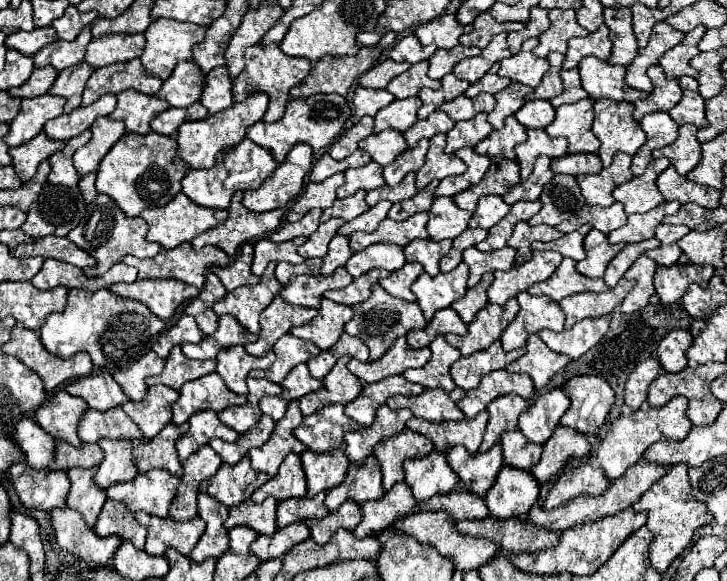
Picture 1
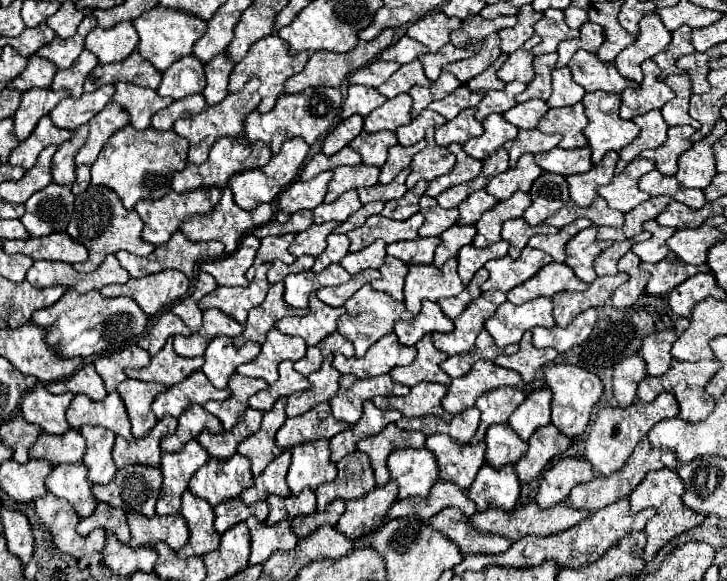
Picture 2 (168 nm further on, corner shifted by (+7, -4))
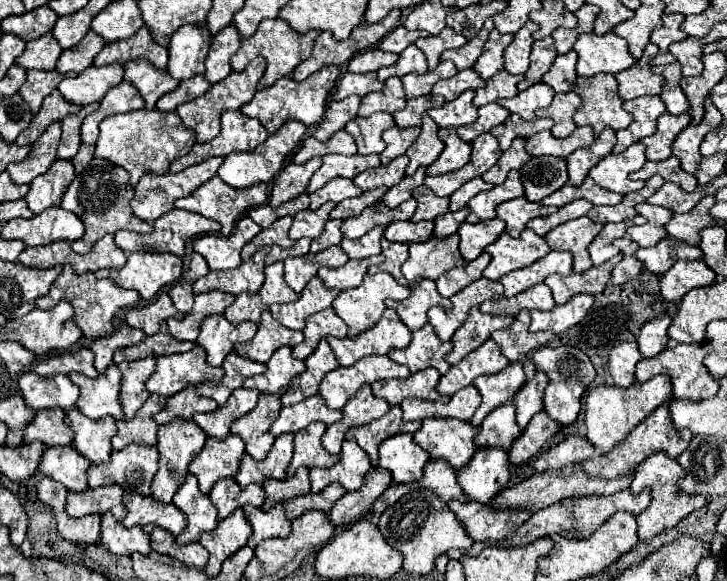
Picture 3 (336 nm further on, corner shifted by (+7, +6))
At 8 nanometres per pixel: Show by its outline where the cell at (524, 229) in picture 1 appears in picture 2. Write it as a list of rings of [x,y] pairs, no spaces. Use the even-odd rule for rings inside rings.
[[[515,218],[515,220],[507,220],[507,224],[503,224],[501,238],[511,244],[509,246],[509,256],[517,258],[521,254],[521,250],[527,246],[531,236],[535,236],[535,234],[555,234],[555,232],[559,232],[559,230],[549,226],[549,224],[529,226],[523,218]]]

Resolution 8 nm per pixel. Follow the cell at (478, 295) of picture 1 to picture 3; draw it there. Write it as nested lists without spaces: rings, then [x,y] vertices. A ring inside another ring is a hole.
[[[483,252],[477,260],[469,262],[467,266],[463,268],[457,268],[457,270],[451,270],[451,272],[445,272],[443,276],[437,278],[437,292],[443,296],[443,298],[451,298],[455,296],[459,290],[463,290],[465,286],[469,286],[471,282],[479,280],[485,266],[491,262],[491,256],[487,252]]]

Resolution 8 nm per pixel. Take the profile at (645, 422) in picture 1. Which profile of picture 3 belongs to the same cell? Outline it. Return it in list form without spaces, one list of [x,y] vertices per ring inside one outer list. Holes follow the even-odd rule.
[[[655,376],[645,384],[635,384],[633,388],[617,388],[617,386],[597,386],[585,398],[585,426],[587,426],[587,440],[597,448],[601,454],[609,454],[613,446],[617,446],[627,434],[645,420],[653,410],[657,410],[663,402],[671,400],[671,380],[667,376]]]

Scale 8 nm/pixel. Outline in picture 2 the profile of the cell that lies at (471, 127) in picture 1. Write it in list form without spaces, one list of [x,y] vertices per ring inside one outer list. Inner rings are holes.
[[[467,108],[461,114],[457,114],[451,122],[443,124],[441,128],[435,128],[435,142],[441,146],[449,146],[453,142],[465,144],[473,136],[481,136],[483,126],[475,118],[475,108]]]

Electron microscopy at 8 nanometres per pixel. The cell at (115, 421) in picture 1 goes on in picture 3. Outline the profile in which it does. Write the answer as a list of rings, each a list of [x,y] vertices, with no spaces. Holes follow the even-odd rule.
[[[115,364],[109,366],[109,370],[99,378],[85,378],[81,374],[71,374],[69,378],[81,390],[81,396],[77,400],[77,410],[81,414],[93,420],[99,420],[105,416],[111,416],[115,420],[125,418],[123,406],[119,400],[121,372],[117,370]]]

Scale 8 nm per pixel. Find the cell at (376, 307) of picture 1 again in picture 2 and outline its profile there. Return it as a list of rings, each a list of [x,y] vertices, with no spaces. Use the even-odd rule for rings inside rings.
[[[369,284],[363,286],[357,294],[353,294],[353,296],[343,304],[343,308],[345,308],[345,312],[343,312],[343,314],[339,316],[339,320],[337,320],[337,330],[339,330],[345,338],[349,338],[349,342],[351,342],[353,348],[355,348],[355,356],[357,356],[357,358],[365,356],[365,352],[367,352],[369,346],[373,346],[379,338],[383,338],[385,334],[389,334],[389,332],[393,330],[393,324],[395,324],[397,320],[411,320],[411,318],[413,318],[413,314],[405,308],[403,302],[393,300],[389,294],[379,292],[379,290],[371,288]]]

